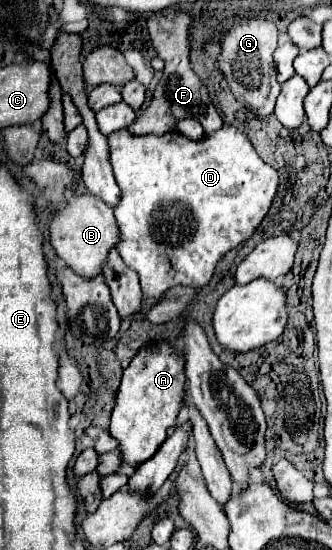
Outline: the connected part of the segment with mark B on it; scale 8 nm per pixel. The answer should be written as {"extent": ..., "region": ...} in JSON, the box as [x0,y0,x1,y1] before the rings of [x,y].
{"extent":[51,195,121,279],"region":[[[67,195],[67,205],[57,211],[55,219],[51,221],[51,245],[55,247],[57,255],[85,279],[97,277],[103,273],[103,265],[109,259],[109,251],[117,247],[121,241],[119,227],[113,217],[113,209],[105,205],[101,199],[93,195]]]}

